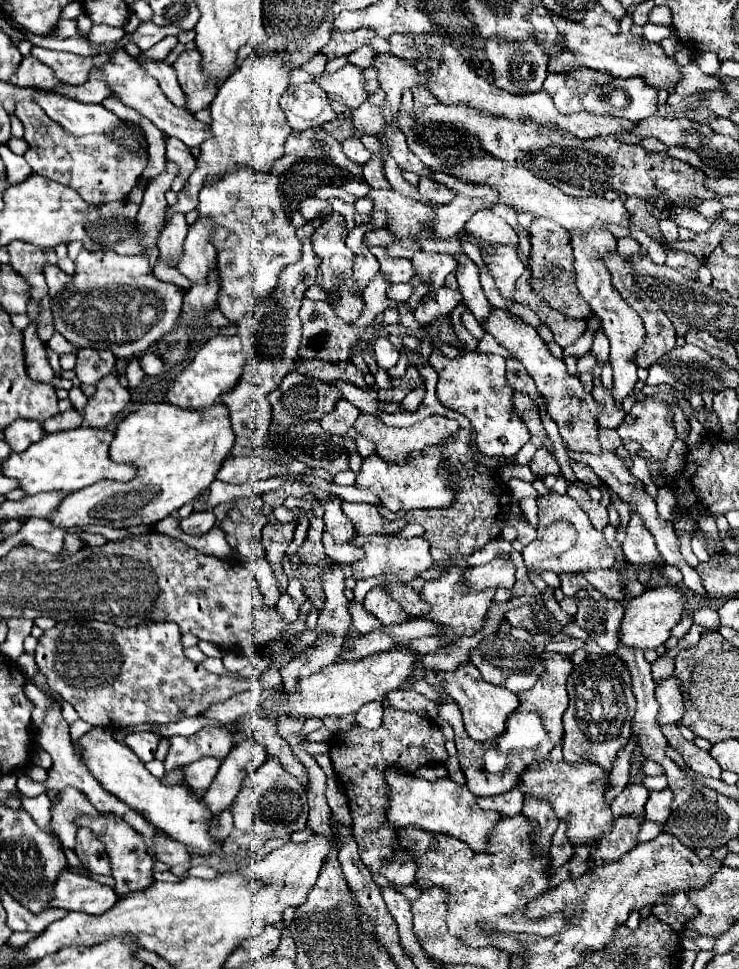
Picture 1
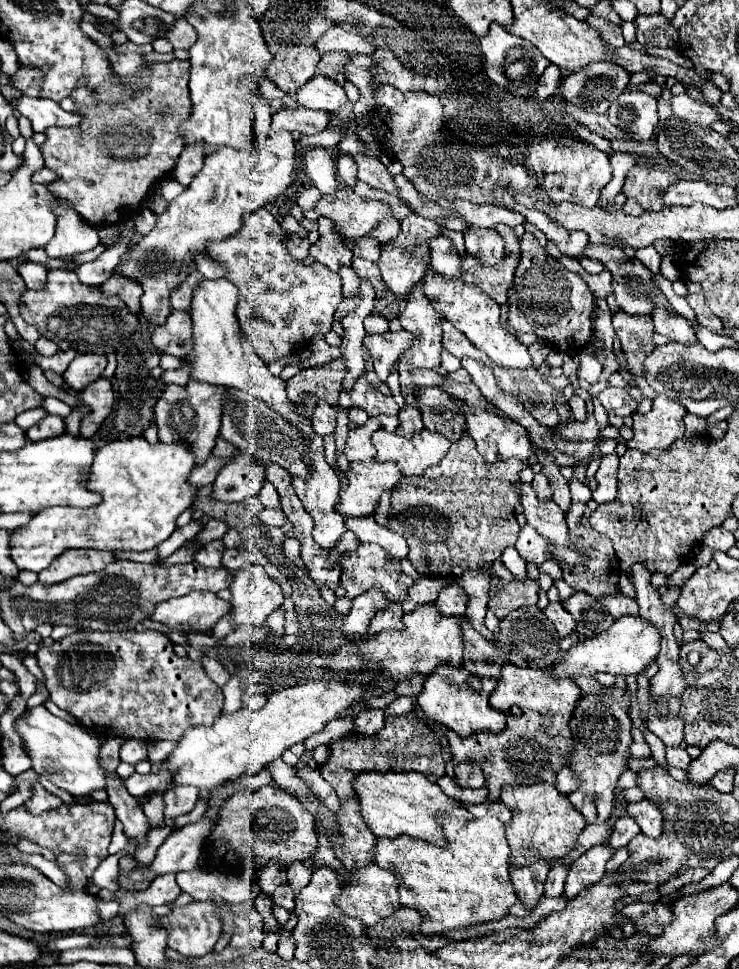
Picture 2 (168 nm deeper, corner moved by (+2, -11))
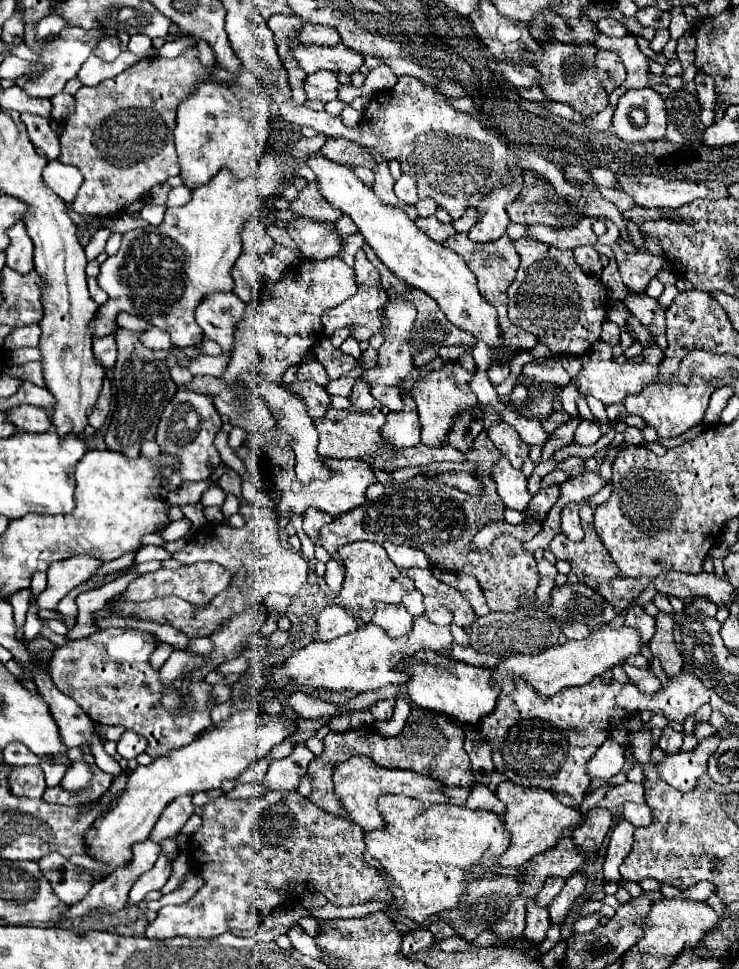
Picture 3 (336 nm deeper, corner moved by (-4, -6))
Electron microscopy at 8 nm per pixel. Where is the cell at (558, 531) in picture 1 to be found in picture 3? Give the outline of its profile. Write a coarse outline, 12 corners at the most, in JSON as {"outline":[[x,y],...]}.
{"outline":[[505,457],[491,475],[505,507],[525,511],[531,501],[525,475]]}

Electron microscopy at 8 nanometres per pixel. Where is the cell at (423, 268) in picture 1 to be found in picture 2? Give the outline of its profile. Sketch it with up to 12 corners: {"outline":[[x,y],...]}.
{"outline":[[411,288],[399,316],[415,334],[397,362],[401,394],[417,404],[421,386],[413,368],[439,368],[441,316],[423,296]]}

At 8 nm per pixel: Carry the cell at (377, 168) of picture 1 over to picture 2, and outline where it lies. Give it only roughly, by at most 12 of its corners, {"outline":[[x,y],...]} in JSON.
{"outline":[[353,156],[357,178],[399,196],[385,164],[375,156]]}

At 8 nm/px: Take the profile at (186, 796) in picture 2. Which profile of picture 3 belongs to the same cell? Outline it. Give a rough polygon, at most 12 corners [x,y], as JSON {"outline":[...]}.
{"outline":[[189,795],[177,797],[161,813],[149,839],[163,843],[179,835],[193,815]]}

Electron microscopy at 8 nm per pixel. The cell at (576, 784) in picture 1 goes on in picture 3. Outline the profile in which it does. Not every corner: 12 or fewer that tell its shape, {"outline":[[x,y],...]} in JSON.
{"outline":[[503,781],[511,835],[501,865],[555,847],[581,813],[553,793]]}

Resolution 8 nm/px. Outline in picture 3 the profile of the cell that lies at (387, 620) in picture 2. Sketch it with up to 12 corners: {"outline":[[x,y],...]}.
{"outline":[[375,605],[373,623],[389,637],[407,635],[413,617],[405,605]]}

